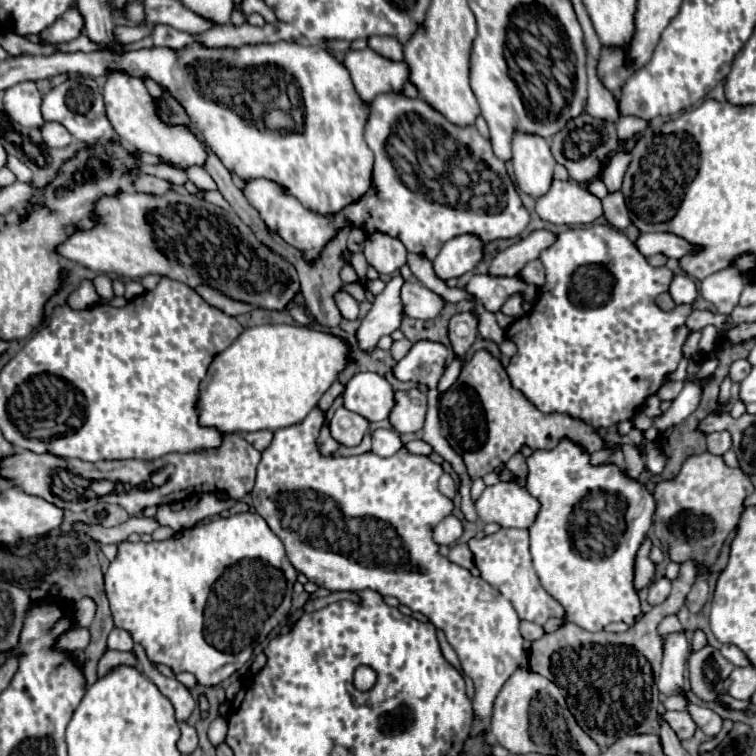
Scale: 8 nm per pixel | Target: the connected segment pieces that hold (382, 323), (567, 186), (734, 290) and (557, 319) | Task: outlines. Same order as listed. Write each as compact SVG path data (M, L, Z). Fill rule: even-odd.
M396 275L390 283L386 283L386 289L376 297L374 307L362 319L356 331L356 341L362 351L372 353L384 335L392 335L400 327L404 315L400 303L402 283L404 279L400 275Z
M552 181L546 195L536 199L540 219L554 225L588 225L602 215L602 201L572 181Z
M732 265L726 267L726 269L720 269L716 273L712 273L710 277L706 277L700 283L700 295L706 301L714 303L714 307L722 315L730 315L732 313L732 309L738 305L742 289L744 289L742 275Z
M590 225L560 233L558 241L542 251L540 261L546 269L546 285L540 287L534 311L516 319L506 331L508 339L518 345L518 353L506 367L512 385L540 411L568 413L596 429L634 417L644 399L660 389L662 377L676 369L682 359L682 345L690 335L684 325L692 311L690 305L678 305L674 311L664 313L654 303L660 291L668 291L672 271L648 265L634 241L610 225Z

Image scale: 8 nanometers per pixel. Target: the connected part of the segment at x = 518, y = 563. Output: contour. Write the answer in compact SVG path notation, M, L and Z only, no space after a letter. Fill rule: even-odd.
M500 529L484 539L472 539L468 545L474 553L474 563L480 569L482 579L514 605L520 619L544 625L550 617L564 617L562 605L538 581L528 549L528 529Z

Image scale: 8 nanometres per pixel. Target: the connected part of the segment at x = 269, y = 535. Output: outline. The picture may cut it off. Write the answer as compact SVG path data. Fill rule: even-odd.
M248 511L248 513L238 513L238 515L232 515L232 517L226 517L226 519L220 517L220 519L214 519L206 525L198 525L198 527L192 527L192 529L182 529L166 541L150 541L150 543L122 541L118 545L116 559L110 563L110 567L104 575L104 581L106 581L106 597L110 601L110 611L112 611L112 617L114 617L114 625L128 631L132 635L134 643L144 647L144 651L146 651L146 655L152 663L168 665L174 673L188 671L188 673L196 675L200 685L218 685L224 679L228 679L234 671L238 671L238 667L242 667L250 659L250 655L254 651L254 645L262 643L268 637L268 633L288 615L296 575L298 573L292 567L292 563L288 561L282 541L272 533L268 523L258 513Z

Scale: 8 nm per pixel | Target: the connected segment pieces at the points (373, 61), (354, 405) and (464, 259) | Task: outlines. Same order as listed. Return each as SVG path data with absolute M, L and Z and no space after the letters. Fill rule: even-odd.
M368 47L362 51L348 51L342 65L348 69L354 89L364 103L370 103L380 93L398 93L408 83L406 63L388 61Z
M356 373L344 387L344 407L366 417L370 423L388 417L394 405L390 383L378 373Z
M460 235L450 239L432 261L434 273L446 281L472 271L484 255L484 243L474 235Z

